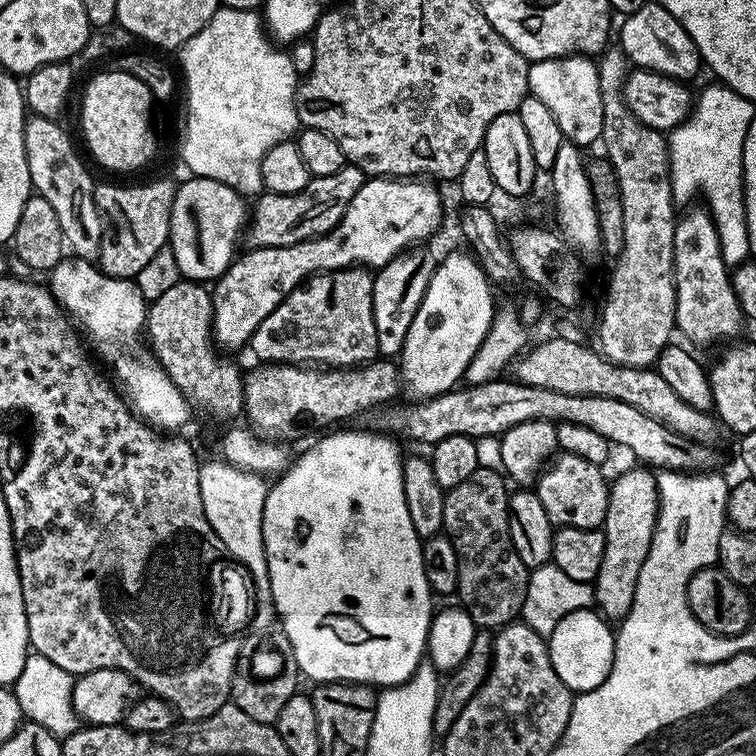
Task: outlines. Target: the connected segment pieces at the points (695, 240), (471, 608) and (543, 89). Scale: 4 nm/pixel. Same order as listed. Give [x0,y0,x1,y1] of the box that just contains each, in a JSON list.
[[672,207,746,345],[443,466,530,630],[528,54,602,150]]

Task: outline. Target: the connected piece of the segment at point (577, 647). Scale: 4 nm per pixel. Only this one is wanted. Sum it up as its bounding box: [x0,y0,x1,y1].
[548,609,615,693]

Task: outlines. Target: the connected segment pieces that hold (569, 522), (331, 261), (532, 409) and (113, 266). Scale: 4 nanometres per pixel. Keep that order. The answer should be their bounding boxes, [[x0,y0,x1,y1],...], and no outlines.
[[534,452,610,530],[211,178,444,349],[375,378,716,470],[93,180,177,278]]

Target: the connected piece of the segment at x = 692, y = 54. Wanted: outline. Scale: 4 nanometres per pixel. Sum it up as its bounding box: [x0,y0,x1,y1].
[618,2,702,82]

